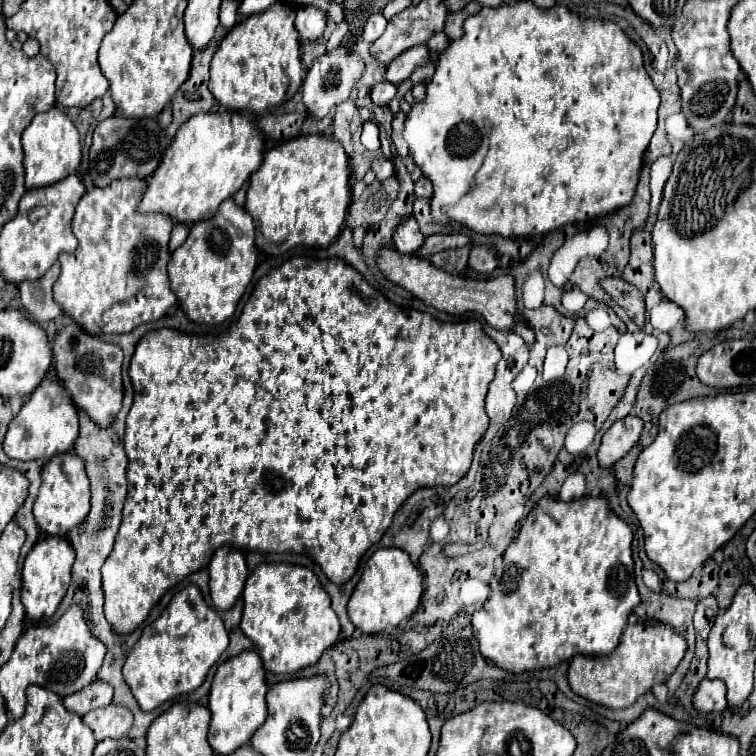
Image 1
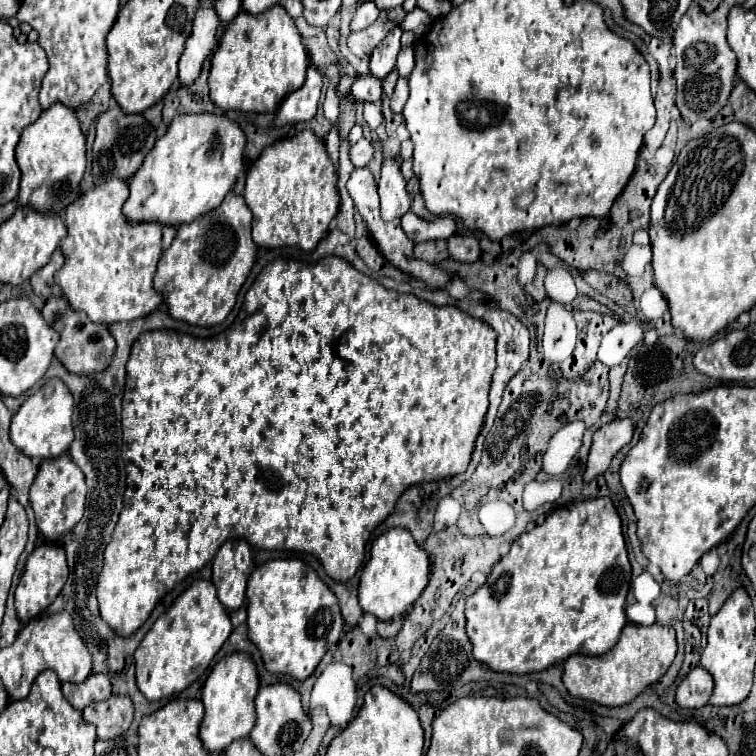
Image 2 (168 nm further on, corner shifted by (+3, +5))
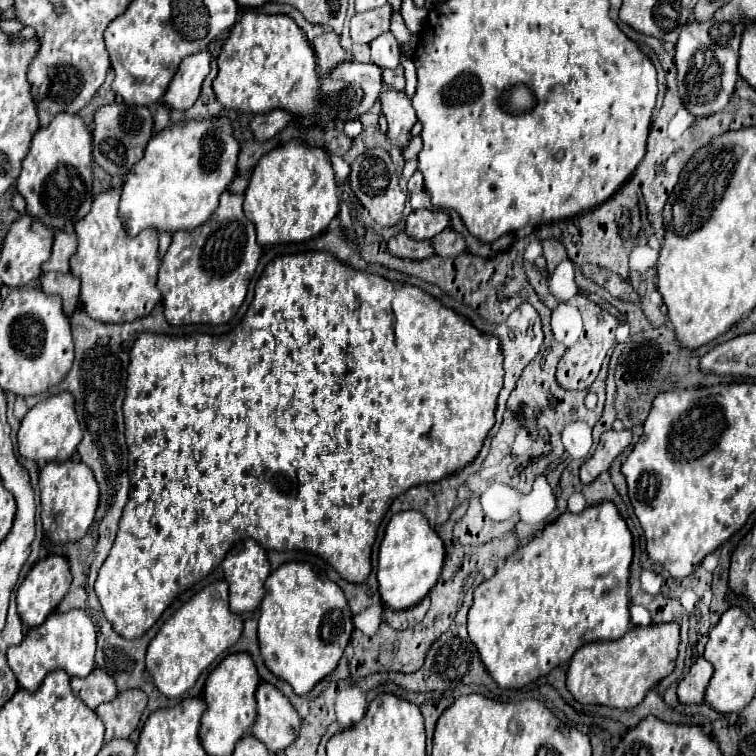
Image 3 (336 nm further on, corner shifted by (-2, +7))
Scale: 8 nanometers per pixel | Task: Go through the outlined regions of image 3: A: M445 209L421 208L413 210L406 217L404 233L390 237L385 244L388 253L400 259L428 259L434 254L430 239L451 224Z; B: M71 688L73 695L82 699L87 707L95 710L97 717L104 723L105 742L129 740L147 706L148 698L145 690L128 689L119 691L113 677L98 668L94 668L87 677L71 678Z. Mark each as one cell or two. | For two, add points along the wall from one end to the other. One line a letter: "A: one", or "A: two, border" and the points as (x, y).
A: two, border (404, 233), (417, 240), (429, 240)
B: two, border (119, 691), (110, 700), (102, 702), (95, 710)

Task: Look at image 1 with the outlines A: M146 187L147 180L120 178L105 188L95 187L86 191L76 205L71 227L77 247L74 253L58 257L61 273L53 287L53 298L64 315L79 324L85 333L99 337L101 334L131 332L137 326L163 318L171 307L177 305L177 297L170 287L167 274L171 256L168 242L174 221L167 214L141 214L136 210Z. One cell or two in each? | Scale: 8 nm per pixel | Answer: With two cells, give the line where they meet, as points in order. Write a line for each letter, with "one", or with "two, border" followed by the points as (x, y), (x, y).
A: one

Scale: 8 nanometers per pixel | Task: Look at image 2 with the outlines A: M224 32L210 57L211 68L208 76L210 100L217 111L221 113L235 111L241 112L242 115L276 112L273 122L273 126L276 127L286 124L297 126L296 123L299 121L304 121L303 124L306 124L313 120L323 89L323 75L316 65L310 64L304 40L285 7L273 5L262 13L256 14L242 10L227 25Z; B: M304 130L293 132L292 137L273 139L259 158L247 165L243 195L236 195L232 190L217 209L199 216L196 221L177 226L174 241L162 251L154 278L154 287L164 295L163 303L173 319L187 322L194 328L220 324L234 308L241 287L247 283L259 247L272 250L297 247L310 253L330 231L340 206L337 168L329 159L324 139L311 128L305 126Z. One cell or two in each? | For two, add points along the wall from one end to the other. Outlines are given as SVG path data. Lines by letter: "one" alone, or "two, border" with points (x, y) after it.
A: two, border (309, 63), (305, 70), (303, 82), (279, 104), (276, 112)
B: two, border (242, 195), (244, 203), (251, 214), (250, 235), (258, 247)

